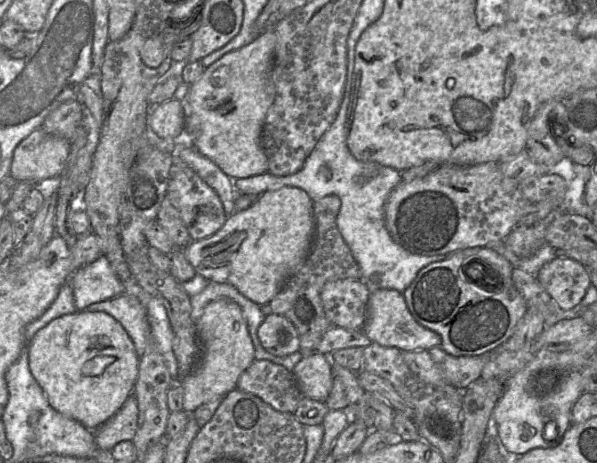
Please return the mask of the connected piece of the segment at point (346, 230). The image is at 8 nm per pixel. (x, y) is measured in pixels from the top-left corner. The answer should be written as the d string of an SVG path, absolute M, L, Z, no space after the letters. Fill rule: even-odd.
M349 106L346 110L339 108L337 116L329 129L320 139L314 150L306 159L304 165L297 172L287 176L275 176L269 172L246 178L231 179L213 161L202 155L189 141L175 140L172 152L173 159L178 156L182 165L192 169L207 185L218 194L227 216L233 213L235 200L238 193L253 196L262 195L266 191L276 190L281 187L295 187L304 190L313 200L319 200L326 196L337 196L340 200L340 210L337 216L338 229L348 245L354 259L360 268L359 281L366 285L370 293L380 289L393 289L403 293L416 278L418 272L429 264L443 261L451 254L442 255L418 255L405 250L397 244L390 236L385 224L385 202L391 191L401 182L401 172L377 163L366 163L357 160L350 153L346 143L346 127ZM372 275L379 275L380 281L374 283L370 280Z

